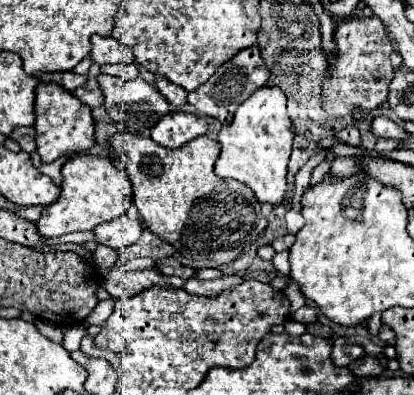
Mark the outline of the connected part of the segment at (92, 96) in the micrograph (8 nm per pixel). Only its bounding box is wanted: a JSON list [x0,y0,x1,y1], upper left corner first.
[73,64,105,108]

